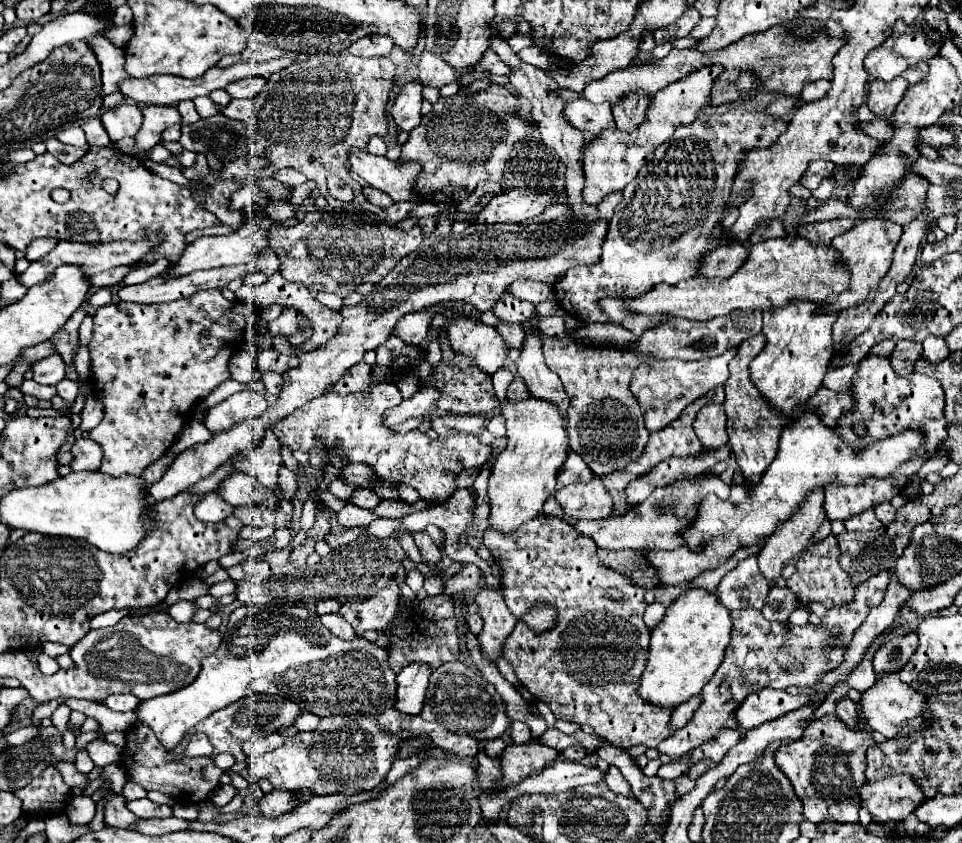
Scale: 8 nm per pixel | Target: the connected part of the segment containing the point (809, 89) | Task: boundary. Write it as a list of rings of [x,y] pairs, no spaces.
[[[815,81],[815,83],[809,83],[805,85],[805,89],[801,91],[801,99],[803,101],[819,101],[823,99],[831,89],[831,83],[829,81]]]

